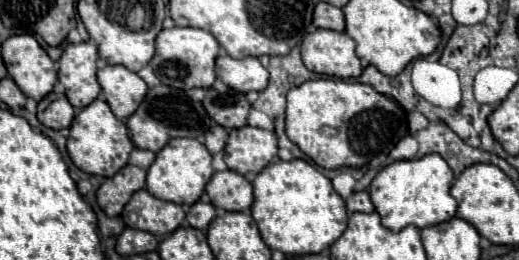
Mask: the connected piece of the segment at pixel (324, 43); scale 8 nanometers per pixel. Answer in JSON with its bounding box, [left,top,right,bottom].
[301,28,363,78]

